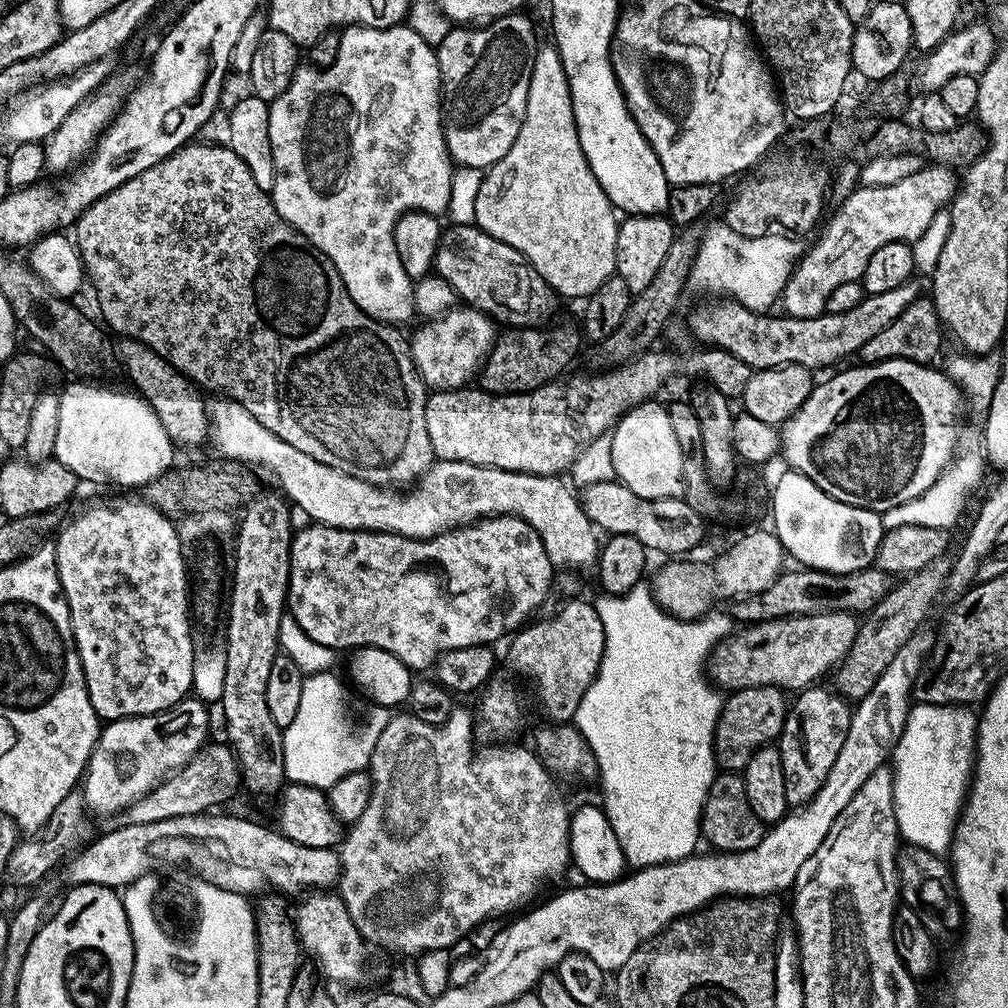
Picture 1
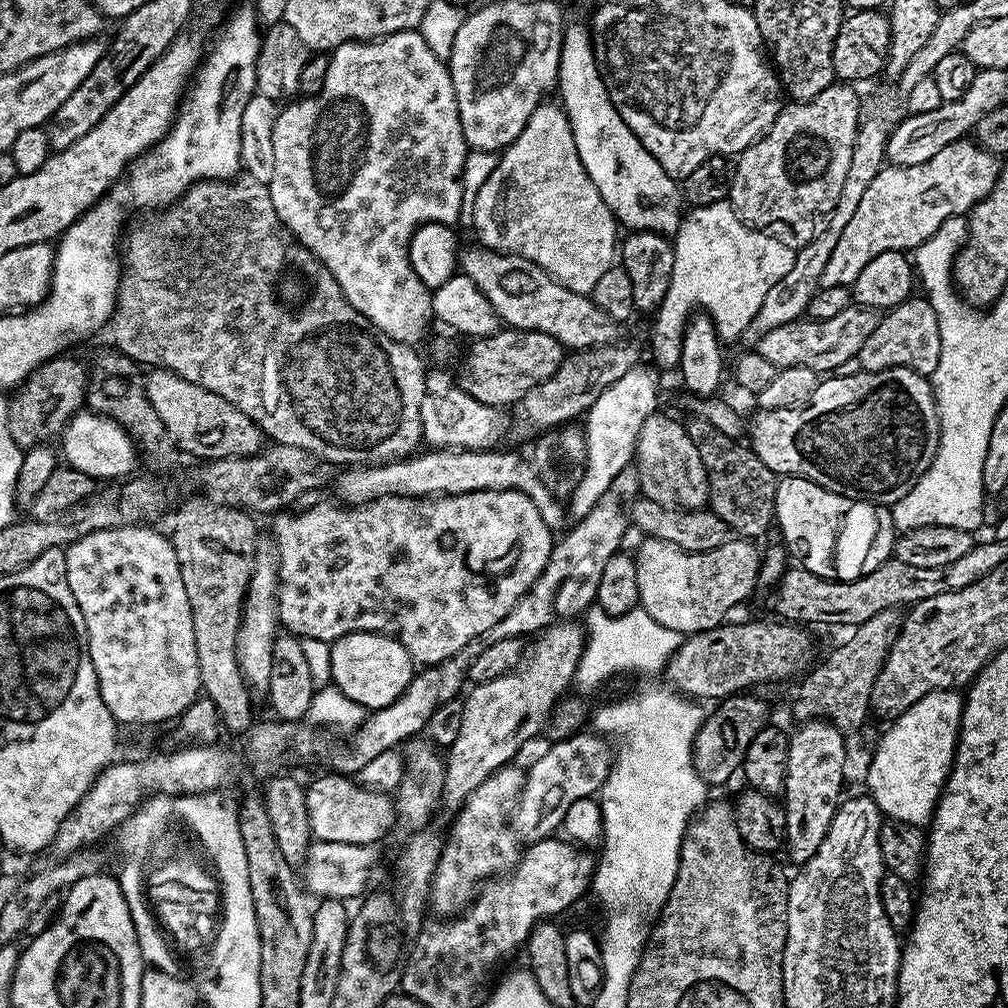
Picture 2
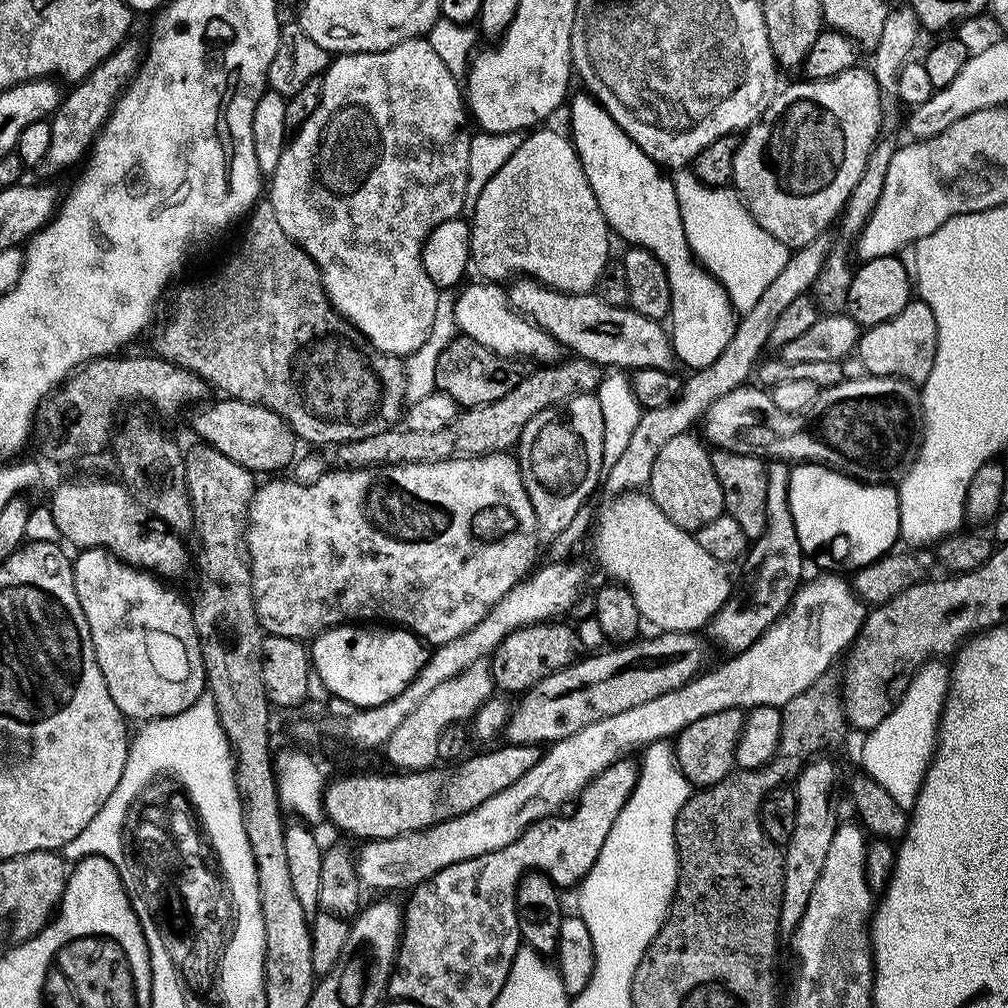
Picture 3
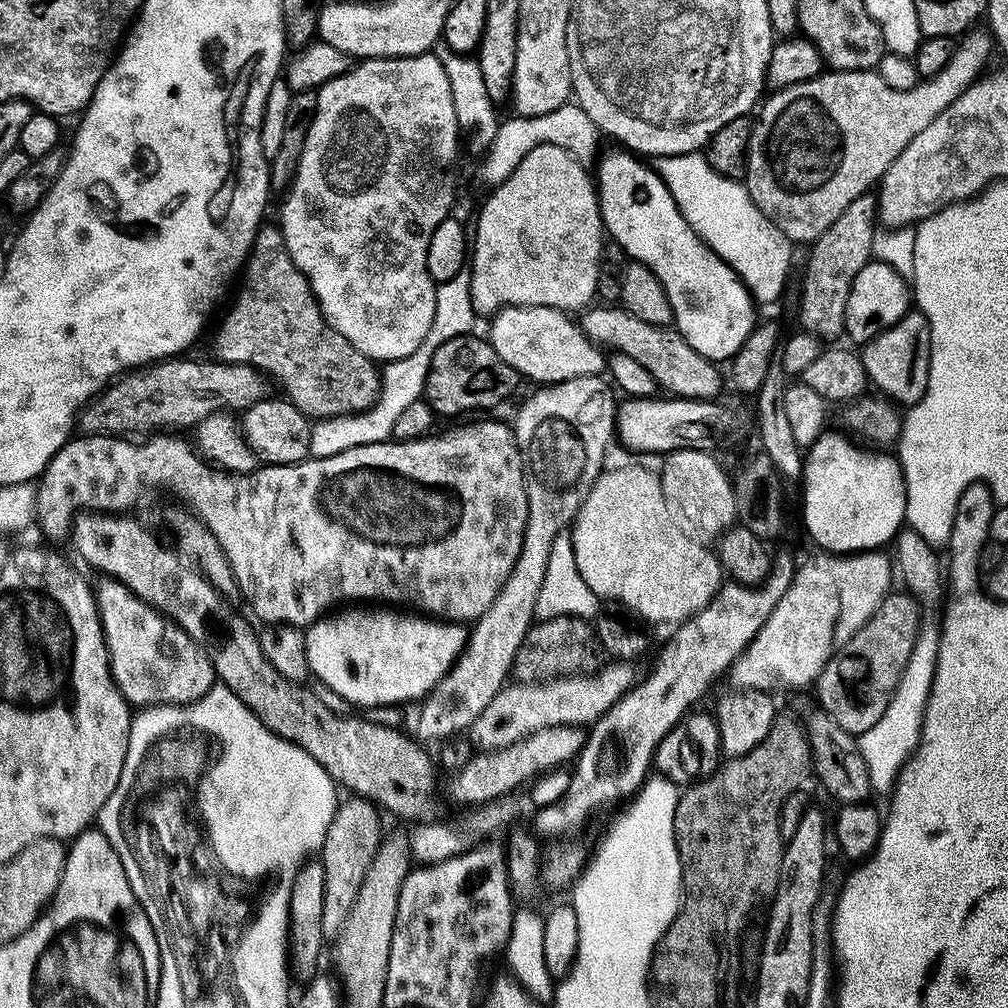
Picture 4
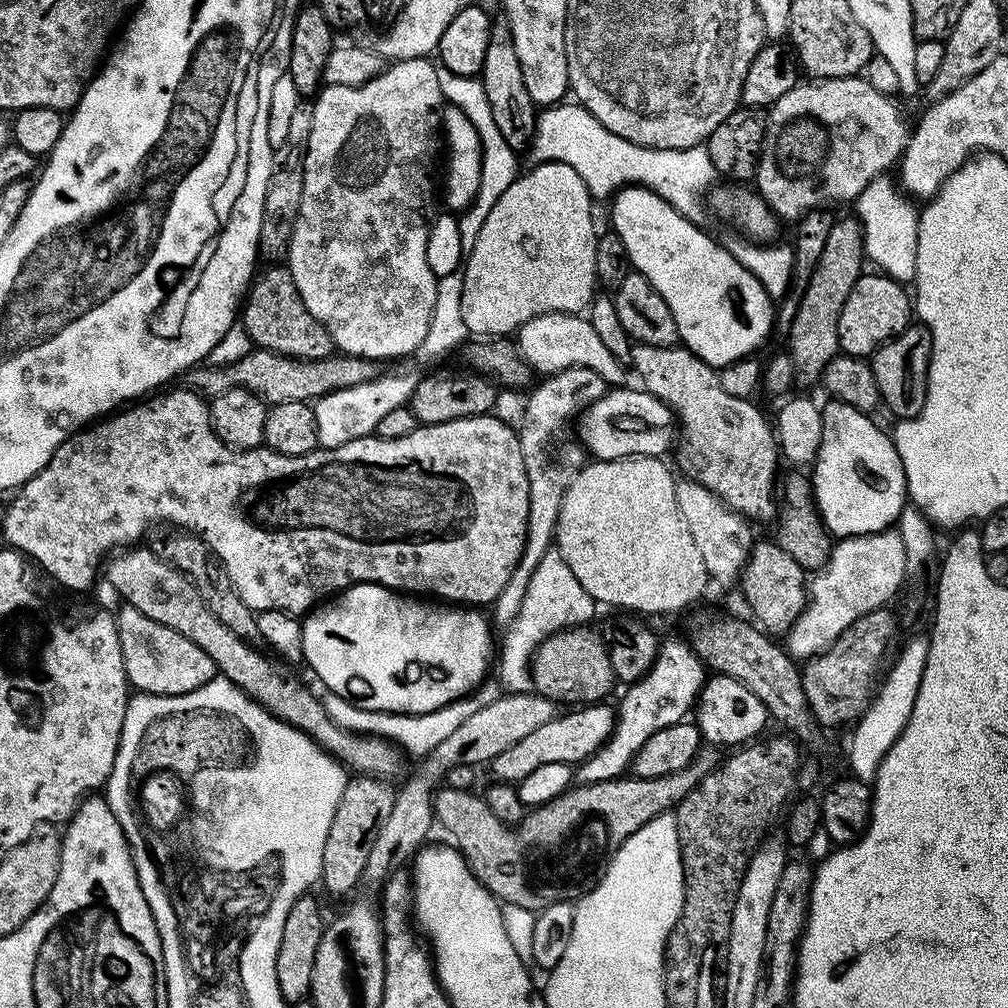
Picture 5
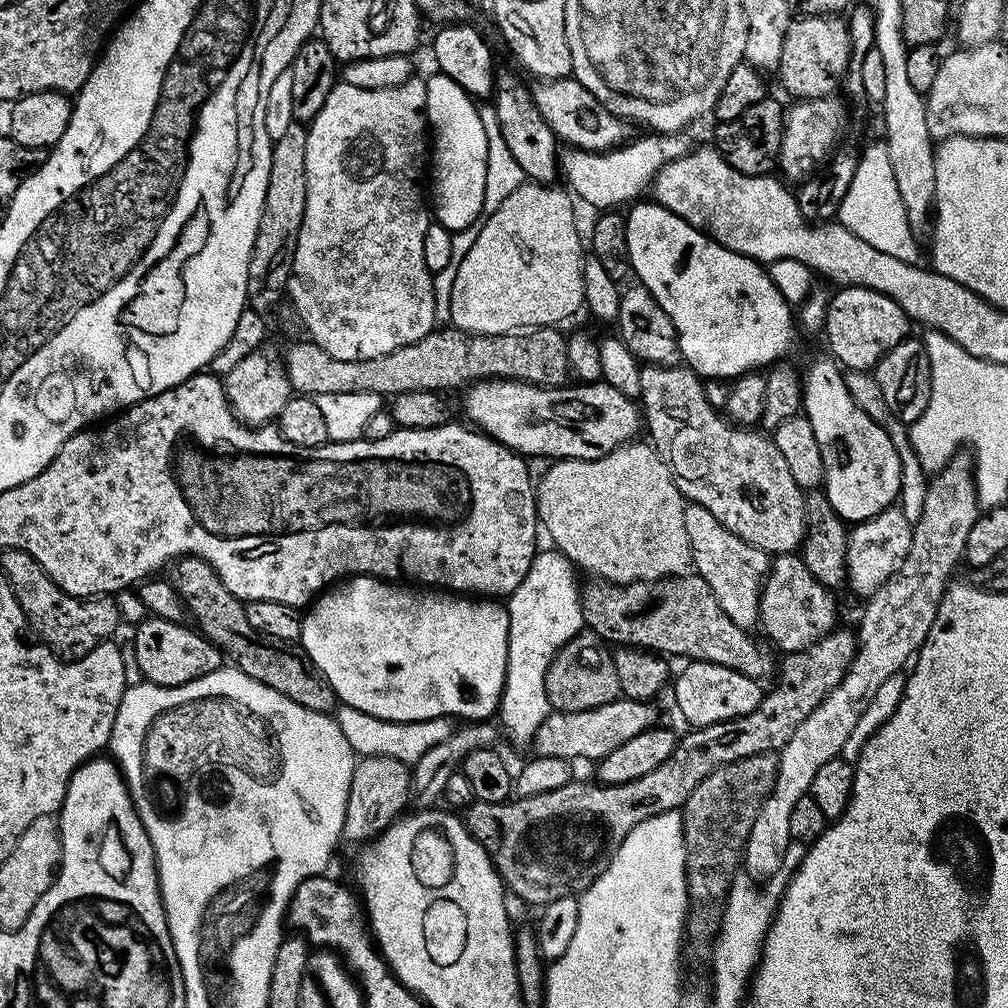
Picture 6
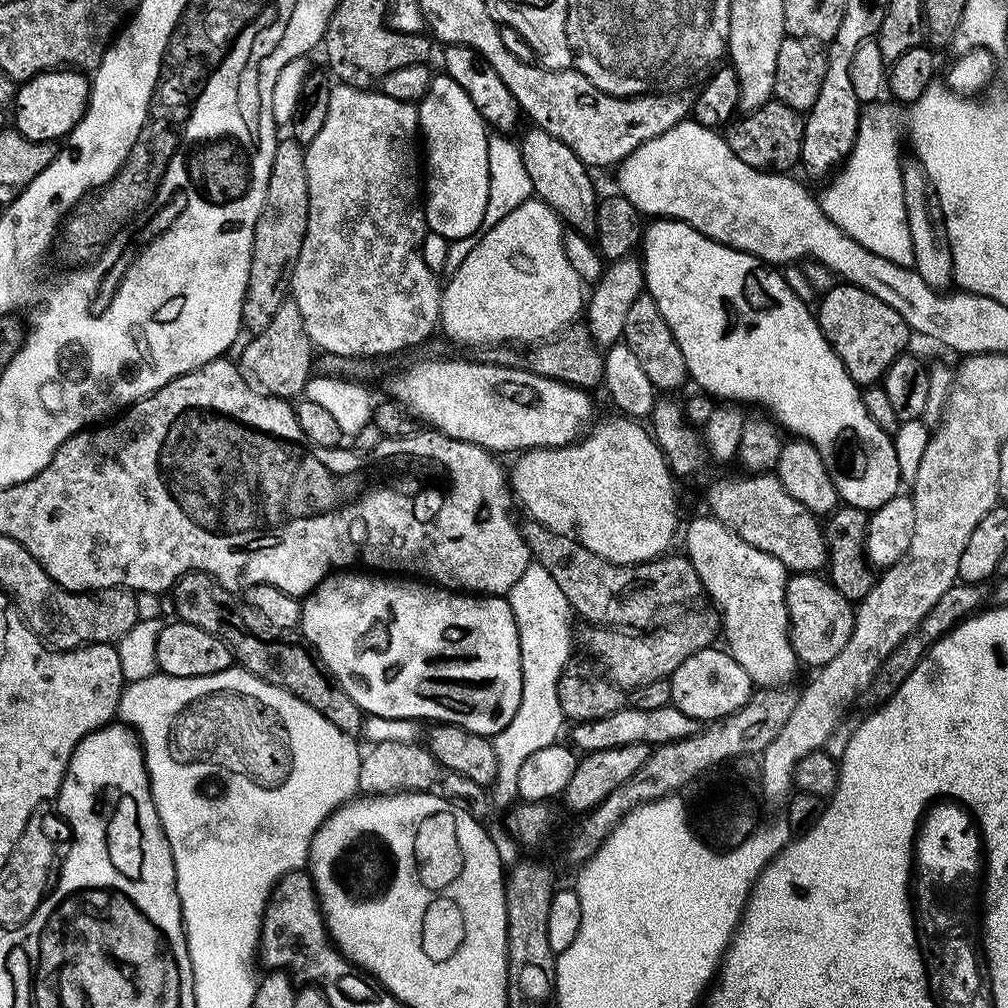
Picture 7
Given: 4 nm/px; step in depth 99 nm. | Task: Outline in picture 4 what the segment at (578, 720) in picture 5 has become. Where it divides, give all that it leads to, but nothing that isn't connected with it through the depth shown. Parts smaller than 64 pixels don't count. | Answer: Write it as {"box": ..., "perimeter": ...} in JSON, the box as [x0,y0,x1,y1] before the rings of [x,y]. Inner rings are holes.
{"box":[448,726,585,806],"perimeter":[[[550,726],[546,730],[538,730],[538,734],[530,734],[530,738],[522,742],[514,742],[514,746],[489,752],[477,751],[470,758],[470,762],[462,766],[462,770],[451,773],[448,796],[456,804],[472,804],[471,806],[483,806],[494,800],[504,800],[515,788],[522,787],[524,783],[527,785],[541,774],[571,765],[583,750],[585,739],[584,728]]]}

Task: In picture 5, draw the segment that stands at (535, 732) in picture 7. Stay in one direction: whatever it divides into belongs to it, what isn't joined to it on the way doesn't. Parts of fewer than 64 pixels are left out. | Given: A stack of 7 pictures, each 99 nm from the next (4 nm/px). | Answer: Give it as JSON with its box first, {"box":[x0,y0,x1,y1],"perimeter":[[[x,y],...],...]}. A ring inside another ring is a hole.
{"box":[498,550,598,693],"perimeter":[[[550,550],[538,562],[538,570],[534,570],[534,578],[530,578],[530,586],[526,586],[526,598],[522,598],[522,606],[518,606],[518,614],[503,631],[504,641],[498,644],[498,660],[500,656],[500,684],[505,693],[531,692],[532,656],[536,647],[546,638],[564,628],[575,628],[589,623],[588,620],[598,611],[598,605],[591,594],[578,582],[578,578],[570,571],[570,566],[562,558],[558,550]]]}

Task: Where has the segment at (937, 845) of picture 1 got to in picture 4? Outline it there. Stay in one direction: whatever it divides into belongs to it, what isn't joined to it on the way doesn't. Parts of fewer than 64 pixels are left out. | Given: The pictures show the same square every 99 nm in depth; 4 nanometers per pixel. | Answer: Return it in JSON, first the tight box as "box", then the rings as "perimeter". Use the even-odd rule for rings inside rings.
{"box":[859,611,942,793],"perimeter":[[[925,611],[922,616],[920,632],[914,642],[914,650],[910,650],[910,662],[906,662],[906,670],[896,687],[896,693],[886,706],[886,714],[859,736],[862,758],[866,758],[866,770],[870,770],[870,786],[873,793],[891,793],[896,787],[896,780],[904,763],[916,751],[916,743],[920,741],[920,731],[924,721],[924,711],[928,695],[936,673],[936,651],[940,645],[942,620],[939,615]]]}

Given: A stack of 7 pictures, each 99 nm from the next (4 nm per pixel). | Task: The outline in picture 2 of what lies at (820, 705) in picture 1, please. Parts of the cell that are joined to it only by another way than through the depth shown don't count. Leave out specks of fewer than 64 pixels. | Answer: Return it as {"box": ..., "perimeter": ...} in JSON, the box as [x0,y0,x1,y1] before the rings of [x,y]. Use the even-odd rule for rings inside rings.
{"box":[782,720,848,866],"perimeter":[[[805,720],[800,728],[788,737],[788,757],[786,758],[786,774],[782,789],[782,803],[786,814],[786,849],[797,860],[797,865],[803,866],[807,860],[822,846],[822,838],[826,838],[830,822],[836,809],[842,803],[844,792],[844,763],[848,760],[848,748],[844,745],[845,733],[834,727],[827,720]]]}

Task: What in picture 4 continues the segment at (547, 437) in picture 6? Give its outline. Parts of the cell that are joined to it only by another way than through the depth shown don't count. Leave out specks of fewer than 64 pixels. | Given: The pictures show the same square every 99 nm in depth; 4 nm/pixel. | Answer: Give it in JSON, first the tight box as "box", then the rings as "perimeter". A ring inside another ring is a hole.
{"box":[615,398,750,454],"perimeter":[[[628,398],[616,409],[615,435],[636,452],[667,454],[683,448],[715,453],[716,448],[736,444],[743,438],[750,422],[750,408],[744,404],[719,404],[719,399]]]}

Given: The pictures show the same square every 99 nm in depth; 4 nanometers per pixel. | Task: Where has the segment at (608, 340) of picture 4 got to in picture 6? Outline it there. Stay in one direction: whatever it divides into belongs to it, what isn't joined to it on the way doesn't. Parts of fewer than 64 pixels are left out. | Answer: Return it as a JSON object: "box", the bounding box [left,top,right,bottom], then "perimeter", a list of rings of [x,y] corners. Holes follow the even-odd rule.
{"box":[640,364,806,556],"perimeter":[[[644,364],[641,367],[640,373],[642,374],[642,386],[640,387],[642,420],[646,425],[646,432],[648,428],[649,437],[647,436],[647,439],[650,441],[652,447],[656,449],[658,455],[664,459],[665,466],[672,471],[674,482],[685,501],[710,510],[710,514],[714,514],[714,518],[718,518],[718,522],[722,522],[726,526],[726,530],[738,534],[738,538],[742,538],[750,546],[760,548],[763,552],[775,554],[776,556],[787,556],[795,553],[804,543],[804,531],[806,530],[806,506],[804,505],[804,501],[806,499],[806,492],[801,484],[794,482],[794,474],[790,474],[790,465],[786,463],[786,458],[782,458],[782,450],[778,450],[775,439],[771,435],[757,430],[755,427],[733,424],[727,415],[721,414],[707,401],[706,394],[704,393],[704,380],[687,366],[663,368],[657,364]]]}

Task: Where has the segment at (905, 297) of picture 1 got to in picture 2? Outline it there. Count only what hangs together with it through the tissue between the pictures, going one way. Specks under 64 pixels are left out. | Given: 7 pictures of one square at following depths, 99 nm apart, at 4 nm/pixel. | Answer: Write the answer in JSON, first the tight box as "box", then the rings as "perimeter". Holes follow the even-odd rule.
{"box":[754,306,880,374],"perimeter":[[[849,306],[839,311],[834,318],[826,321],[801,318],[794,322],[786,322],[786,326],[777,326],[770,330],[754,346],[755,351],[766,358],[776,369],[789,368],[790,366],[806,366],[817,374],[832,374],[843,364],[848,364],[859,357],[862,342],[870,338],[874,326],[878,326],[880,316],[873,309],[859,306]]]}

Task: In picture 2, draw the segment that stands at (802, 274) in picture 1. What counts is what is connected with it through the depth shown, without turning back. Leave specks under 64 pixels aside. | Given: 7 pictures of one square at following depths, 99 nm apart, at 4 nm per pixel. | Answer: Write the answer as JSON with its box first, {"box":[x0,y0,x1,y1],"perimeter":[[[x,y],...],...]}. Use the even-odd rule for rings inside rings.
{"box":[820,138,1001,287],"perimeter":[[[965,138],[942,146],[930,162],[918,166],[885,166],[870,182],[854,218],[842,230],[842,238],[822,270],[820,287],[849,287],[862,274],[870,258],[887,252],[907,253],[930,238],[942,222],[963,217],[994,186],[1000,176],[1001,161],[986,149]]]}

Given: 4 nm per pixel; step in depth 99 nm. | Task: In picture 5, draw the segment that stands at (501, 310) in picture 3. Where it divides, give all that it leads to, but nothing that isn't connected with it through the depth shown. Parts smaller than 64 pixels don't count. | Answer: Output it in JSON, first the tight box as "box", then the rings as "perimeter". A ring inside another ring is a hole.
{"box":[518,312,625,386],"perimeter":[[[551,312],[542,314],[518,329],[518,347],[521,356],[530,367],[540,374],[560,372],[564,368],[589,368],[594,370],[608,386],[620,386],[625,383],[625,365],[610,354],[609,348],[598,338],[591,322],[580,314]]]}

